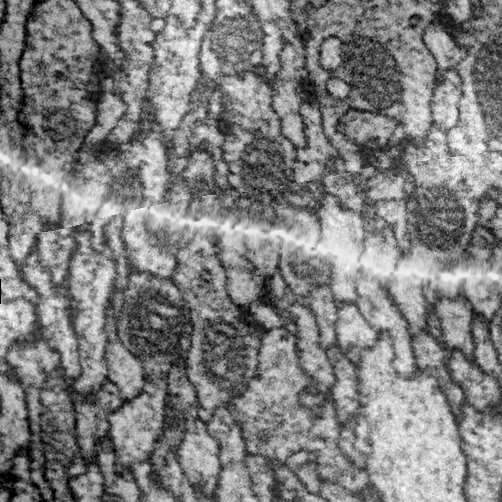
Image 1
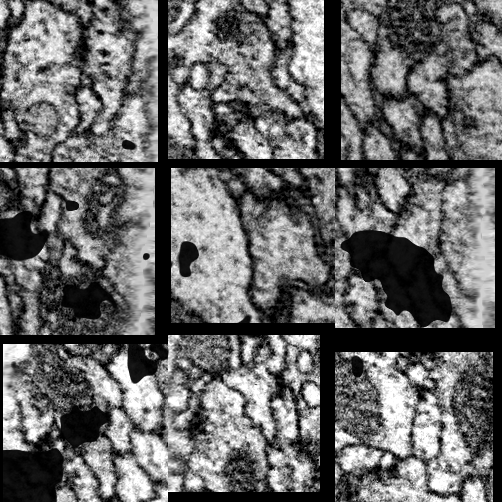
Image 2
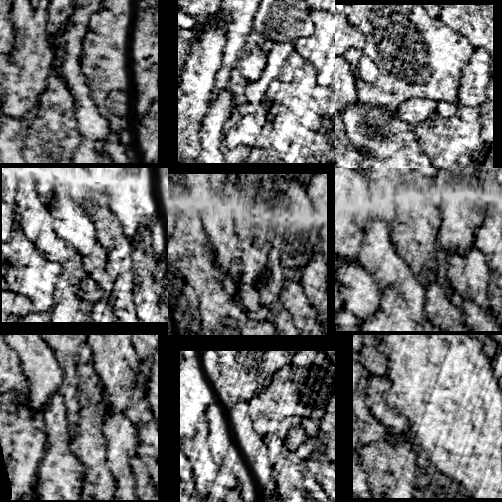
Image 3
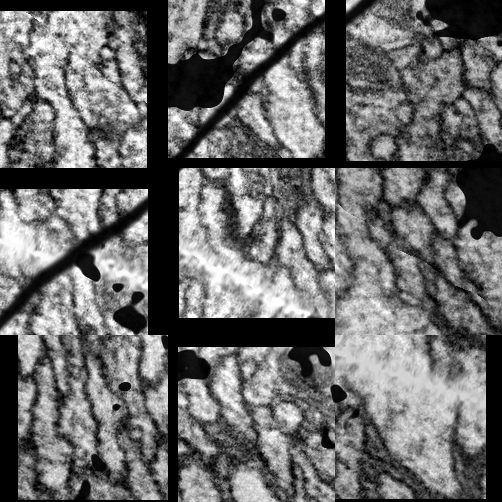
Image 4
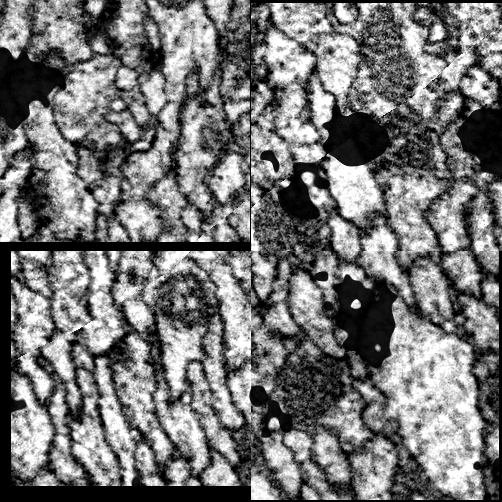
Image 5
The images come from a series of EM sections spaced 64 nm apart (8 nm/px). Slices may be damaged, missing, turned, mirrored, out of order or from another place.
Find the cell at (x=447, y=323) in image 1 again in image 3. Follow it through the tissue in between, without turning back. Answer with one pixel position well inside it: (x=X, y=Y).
(x=468, y=273)

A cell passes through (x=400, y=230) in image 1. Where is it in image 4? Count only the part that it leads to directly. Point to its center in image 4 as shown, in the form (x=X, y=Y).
(x=385, y=148)

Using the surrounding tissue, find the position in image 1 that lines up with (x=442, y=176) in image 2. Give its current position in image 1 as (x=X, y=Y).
(x=167, y=349)

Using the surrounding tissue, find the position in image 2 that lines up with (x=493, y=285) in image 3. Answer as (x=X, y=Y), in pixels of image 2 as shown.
(x=426, y=117)

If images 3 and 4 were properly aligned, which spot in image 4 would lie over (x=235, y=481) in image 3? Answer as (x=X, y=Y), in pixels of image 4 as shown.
(x=192, y=463)

